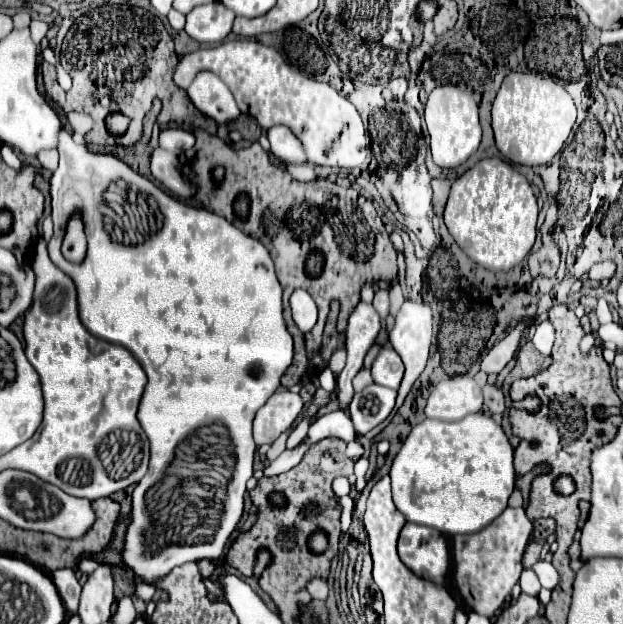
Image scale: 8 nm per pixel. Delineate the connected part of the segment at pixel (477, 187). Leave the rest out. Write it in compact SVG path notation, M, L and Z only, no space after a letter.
M485 157L453 183L445 225L477 265L489 271L509 271L525 259L537 239L537 213L537 197L527 179L505 161Z

